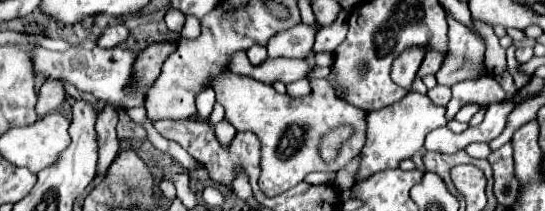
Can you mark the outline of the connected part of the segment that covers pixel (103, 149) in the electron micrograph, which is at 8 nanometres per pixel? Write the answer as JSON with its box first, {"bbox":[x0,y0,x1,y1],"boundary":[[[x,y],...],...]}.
{"bbox":[95,106,119,176],"boundary":[[[105,106],[95,122],[95,134],[99,142],[99,160],[97,160],[97,176],[103,176],[111,162],[119,152],[119,138],[115,134],[117,124],[117,108]]]}

